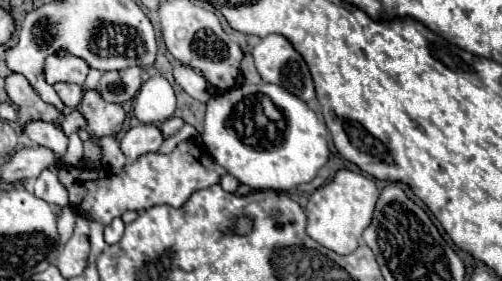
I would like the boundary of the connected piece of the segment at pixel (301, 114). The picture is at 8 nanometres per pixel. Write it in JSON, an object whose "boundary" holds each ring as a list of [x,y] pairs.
{"boundary":[[[240,84],[220,94],[212,94],[206,104],[206,120],[202,132],[206,150],[210,152],[214,162],[218,162],[228,174],[232,174],[238,182],[252,186],[254,190],[288,192],[298,184],[310,182],[330,156],[324,136],[328,136],[326,124],[316,118],[306,102],[276,84]]]}

